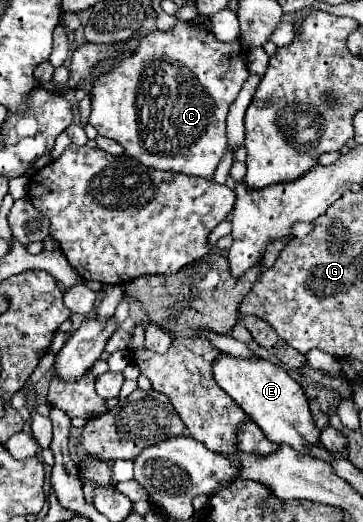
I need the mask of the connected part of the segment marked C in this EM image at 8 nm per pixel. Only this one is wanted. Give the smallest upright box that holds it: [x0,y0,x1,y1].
[89,20,249,178]

